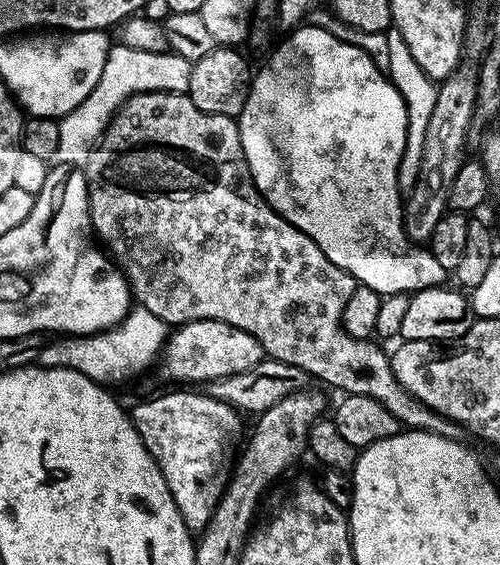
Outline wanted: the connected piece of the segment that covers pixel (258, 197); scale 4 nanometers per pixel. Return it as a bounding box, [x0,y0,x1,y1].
[83,91,463,440]

